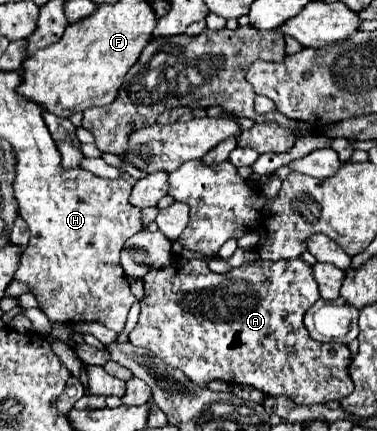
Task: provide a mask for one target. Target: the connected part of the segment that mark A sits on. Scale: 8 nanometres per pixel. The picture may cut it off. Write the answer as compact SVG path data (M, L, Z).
M177 254L175 264L171 262L159 270L147 272L143 276L143 284L145 284L145 298L141 300L139 322L137 322L135 330L129 334L129 340L133 346L141 346L145 350L151 350L167 366L179 368L193 384L207 386L211 380L225 380L229 384L249 384L267 396L289 396L299 406L315 406L315 404L325 404L329 400L343 400L347 394L351 394L353 382L347 374L347 366L349 366L349 358L351 358L349 348L345 344L335 344L335 342L329 342L329 344L315 342L313 338L309 338L307 328L303 326L303 314L317 302L317 298L321 298L321 296L317 296L317 282L315 282L313 270L307 262L303 262L299 258L295 258L291 262L287 262L287 260L283 260L283 262L253 260L253 262L247 262L245 266L231 268L227 274L215 274L207 268L207 262L203 258L183 258Z

